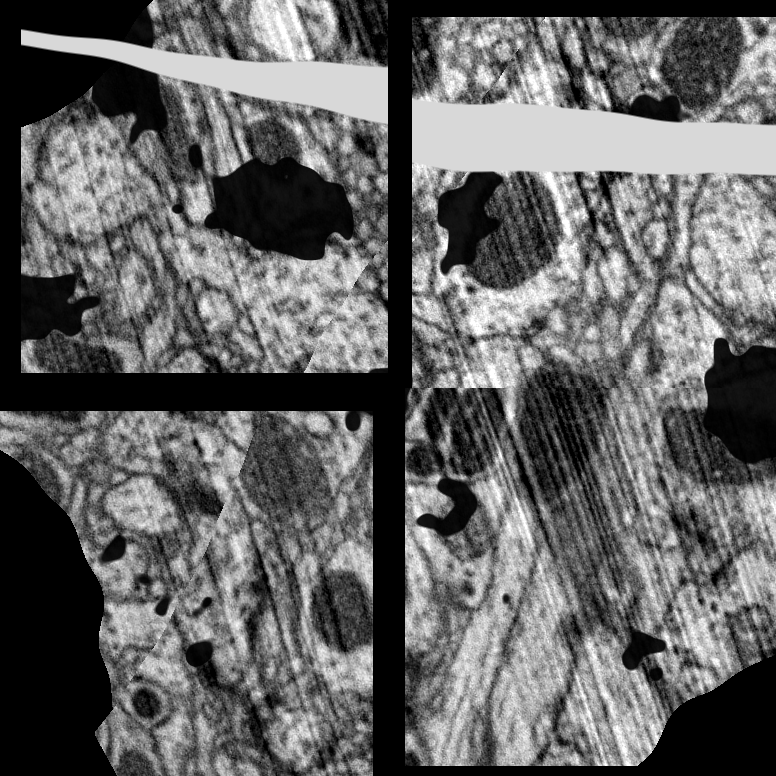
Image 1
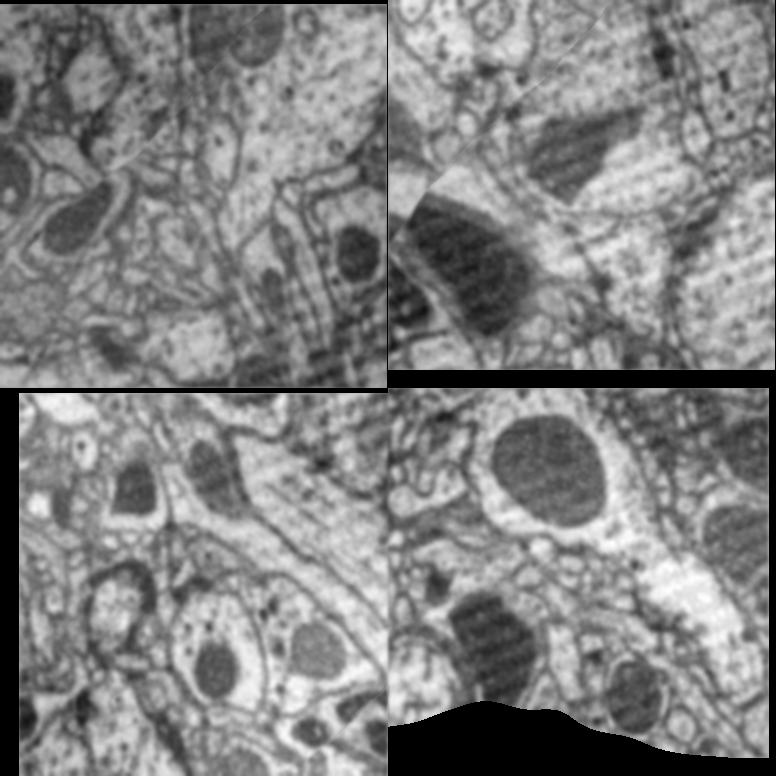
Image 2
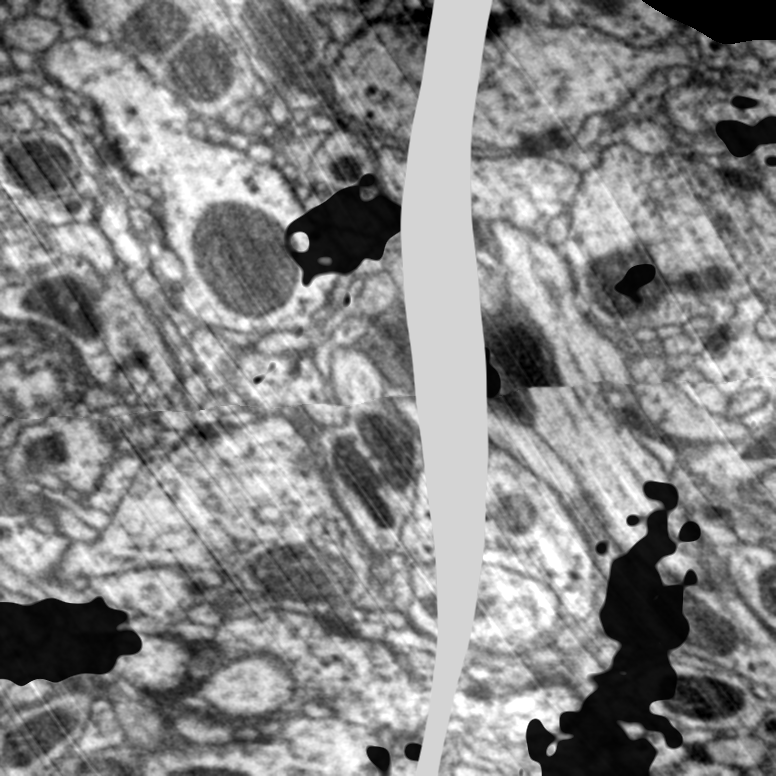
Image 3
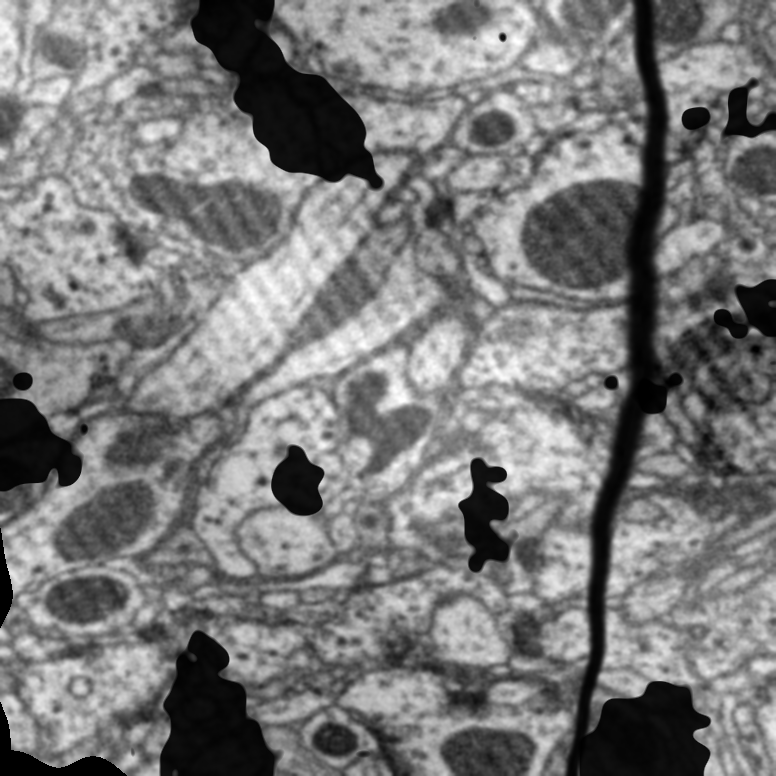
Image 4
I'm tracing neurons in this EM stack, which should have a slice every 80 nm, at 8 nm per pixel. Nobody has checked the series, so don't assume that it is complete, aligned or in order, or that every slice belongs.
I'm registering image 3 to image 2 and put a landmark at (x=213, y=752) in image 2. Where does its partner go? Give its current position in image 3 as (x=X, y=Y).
(x=362, y=605)

